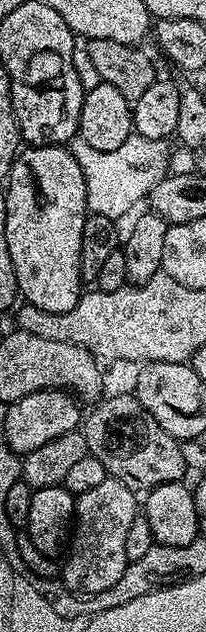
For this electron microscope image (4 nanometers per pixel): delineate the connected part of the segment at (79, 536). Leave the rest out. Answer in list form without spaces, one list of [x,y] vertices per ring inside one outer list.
[[[106,477],[93,490],[78,494],[76,498],[74,531],[67,551],[69,559],[60,566],[59,577],[66,589],[78,594],[99,595],[107,587],[115,587],[115,582],[126,570],[126,541],[128,528],[134,522],[139,509],[136,492],[123,482]]]

